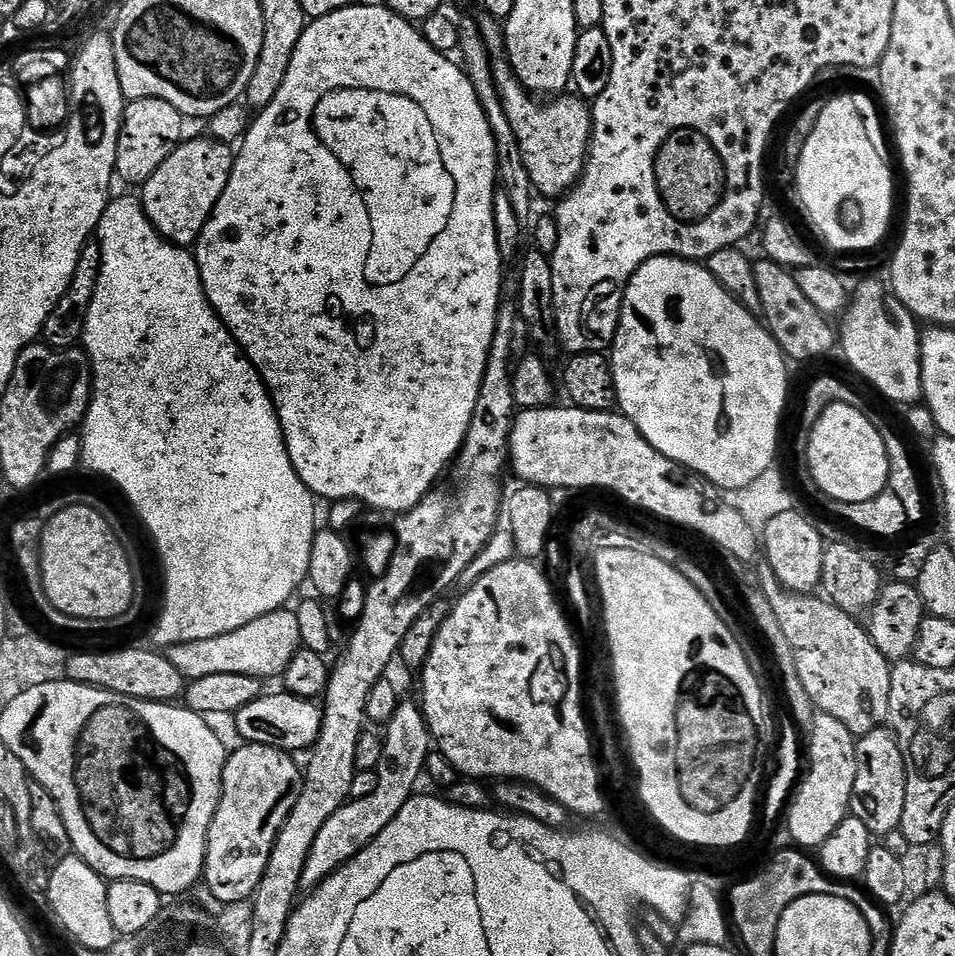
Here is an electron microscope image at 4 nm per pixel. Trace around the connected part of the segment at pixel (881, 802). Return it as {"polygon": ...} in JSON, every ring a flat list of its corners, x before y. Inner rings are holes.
{"polygon":[[887,727,870,730,856,742,856,765,854,766,854,790,850,798,851,815,857,816,872,833,883,838,897,831,902,822,902,810,906,810,906,762,896,741,896,735]]}

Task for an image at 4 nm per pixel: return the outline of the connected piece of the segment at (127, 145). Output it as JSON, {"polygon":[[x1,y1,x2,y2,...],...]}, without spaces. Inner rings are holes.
{"polygon":[[142,98,125,103,124,117,120,123,120,137,114,145,116,164,114,172,128,184,142,186,170,158,170,154,185,139,184,124,186,118,170,102,162,102,158,98]]}

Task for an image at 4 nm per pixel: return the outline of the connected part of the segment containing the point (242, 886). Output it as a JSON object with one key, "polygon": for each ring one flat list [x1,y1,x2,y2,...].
{"polygon":[[245,743,244,748,240,748,236,753,229,755,224,761,224,777,222,778,222,786,220,787,220,801,218,802,218,810,214,814,214,818,210,822,210,830,208,831,208,853,204,855,204,874,202,877,203,883,208,886,214,898,226,904,240,904,243,900,251,901,256,893,256,888,262,882,263,874,267,870,267,863,270,860,271,851,274,850,275,840,282,830,282,826,286,822,286,818,292,813,294,802,300,793,300,785,302,783,302,768,301,765,296,765,291,755,287,752,279,752,276,748,270,746,262,746,261,744]]}

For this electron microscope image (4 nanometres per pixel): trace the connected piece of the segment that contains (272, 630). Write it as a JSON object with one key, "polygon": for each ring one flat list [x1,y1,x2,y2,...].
{"polygon":[[283,608,264,614,246,626,219,635,218,638,198,639,197,642,186,642,169,645,166,650,168,661,186,680,193,681,208,677,210,674,246,674,259,680,281,677,290,658,302,646,298,618,295,611]]}

